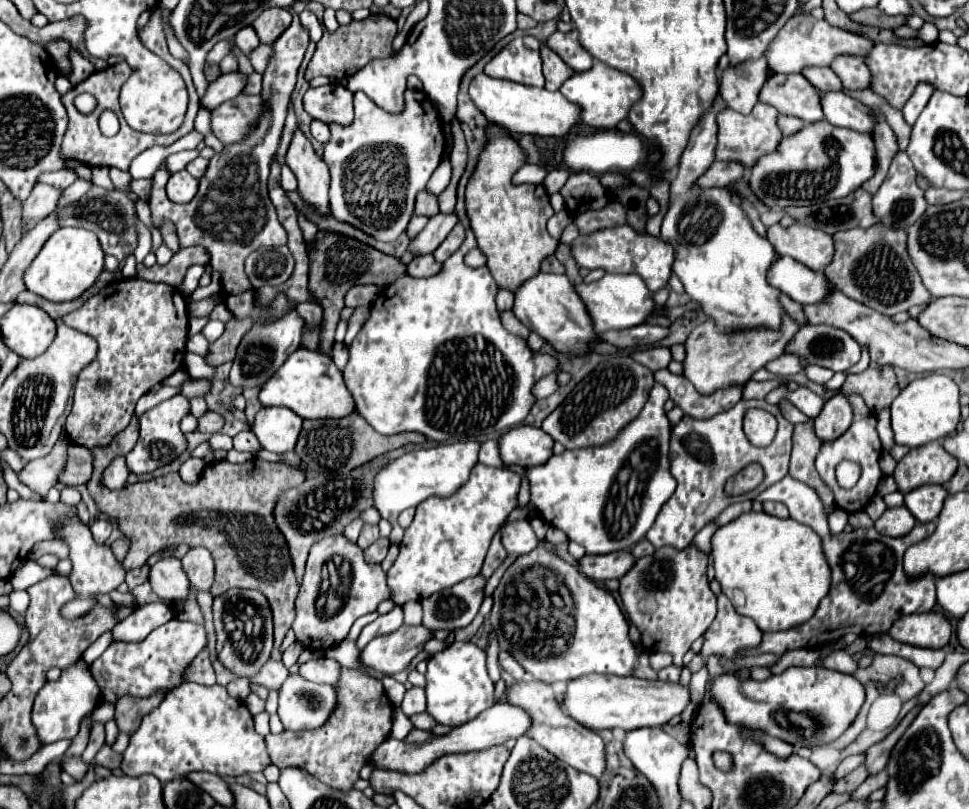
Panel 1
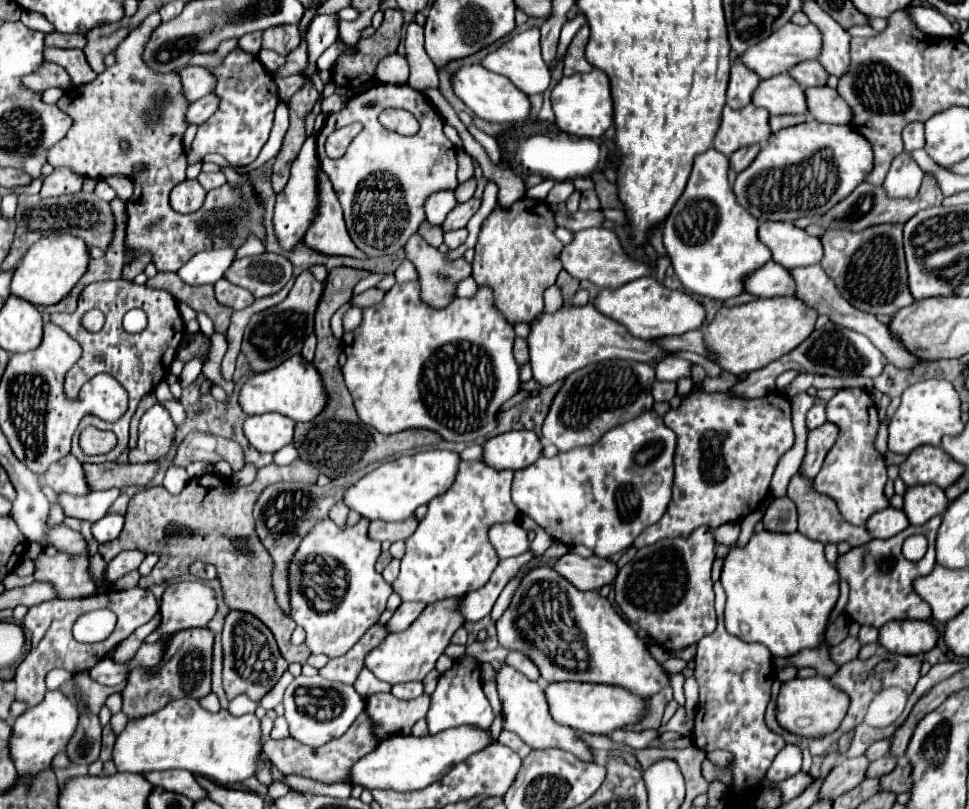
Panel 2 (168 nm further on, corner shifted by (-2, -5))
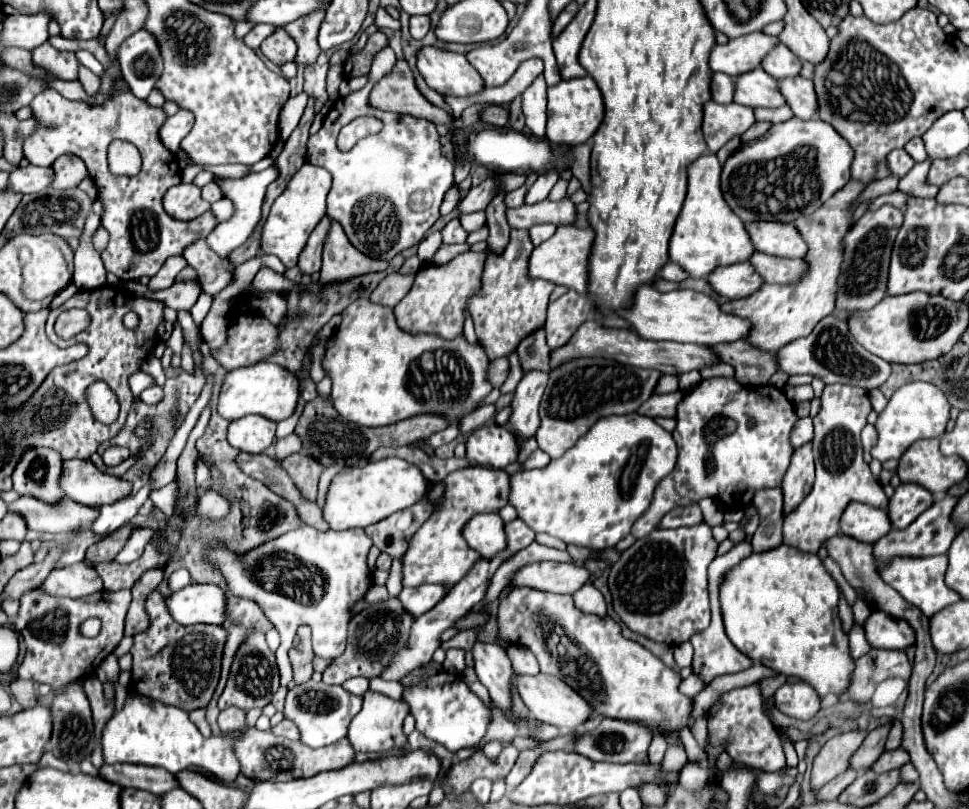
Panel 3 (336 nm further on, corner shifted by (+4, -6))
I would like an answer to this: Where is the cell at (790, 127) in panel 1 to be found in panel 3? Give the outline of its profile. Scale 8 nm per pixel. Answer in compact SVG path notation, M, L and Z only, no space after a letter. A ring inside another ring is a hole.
M783 105L777 109L755 109L755 119L757 121L769 121L771 125L783 123L785 119L791 119L791 117L793 117L793 111L789 105Z

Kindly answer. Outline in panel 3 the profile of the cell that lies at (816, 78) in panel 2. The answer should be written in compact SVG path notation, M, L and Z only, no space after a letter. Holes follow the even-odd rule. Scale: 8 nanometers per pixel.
M779 45L763 59L761 67L775 79L787 79L801 73L801 59L797 59L785 45Z

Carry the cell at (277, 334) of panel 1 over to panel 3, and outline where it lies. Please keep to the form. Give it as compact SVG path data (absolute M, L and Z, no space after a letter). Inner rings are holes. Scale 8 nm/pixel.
M329 217L321 219L321 223L313 229L313 233L307 239L307 245L303 247L301 255L299 255L299 269L301 273L315 273L321 269L321 249L323 249L323 239L327 235L329 229Z

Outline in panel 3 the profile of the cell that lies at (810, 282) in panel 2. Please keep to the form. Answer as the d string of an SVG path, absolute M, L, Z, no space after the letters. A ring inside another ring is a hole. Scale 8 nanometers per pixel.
M759 251L753 253L751 263L757 269L757 273L765 279L765 283L777 283L777 285L797 283L801 275L805 275L807 271L805 259L781 259Z

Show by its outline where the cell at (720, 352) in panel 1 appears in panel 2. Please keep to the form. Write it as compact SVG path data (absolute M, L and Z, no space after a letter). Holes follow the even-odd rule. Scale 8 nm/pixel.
M795 296L757 298L731 308L723 306L705 328L707 348L715 354L715 360L723 370L743 376L797 348L813 332L817 316L815 308Z

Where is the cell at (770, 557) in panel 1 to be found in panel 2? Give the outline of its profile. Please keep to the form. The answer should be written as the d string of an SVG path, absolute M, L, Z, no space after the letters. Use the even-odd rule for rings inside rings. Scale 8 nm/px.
M759 532L751 536L745 548L731 548L725 558L721 584L727 594L725 602L725 628L729 634L741 638L743 642L757 642L769 648L773 658L789 658L803 648L819 648L823 644L823 634L839 598L839 574L825 560L821 542L815 542L799 532L775 534Z

